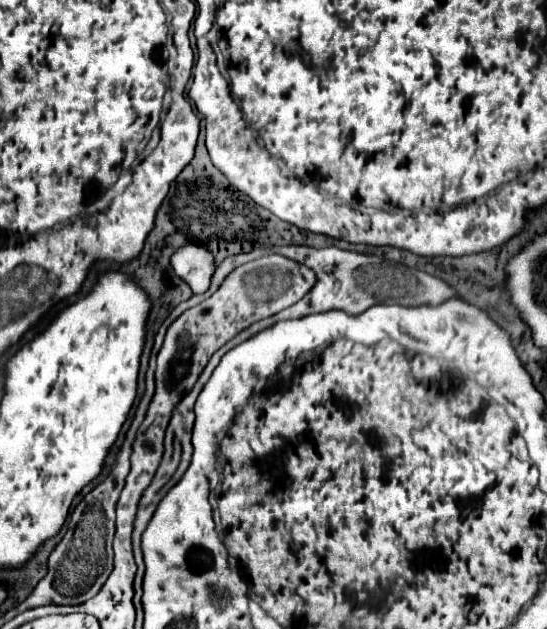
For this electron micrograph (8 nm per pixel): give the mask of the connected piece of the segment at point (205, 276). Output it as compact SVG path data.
M189 244L185 248L179 248L177 254L171 258L171 266L179 278L183 278L195 294L205 292L209 288L211 274L215 272L213 256L203 250L203 246Z

